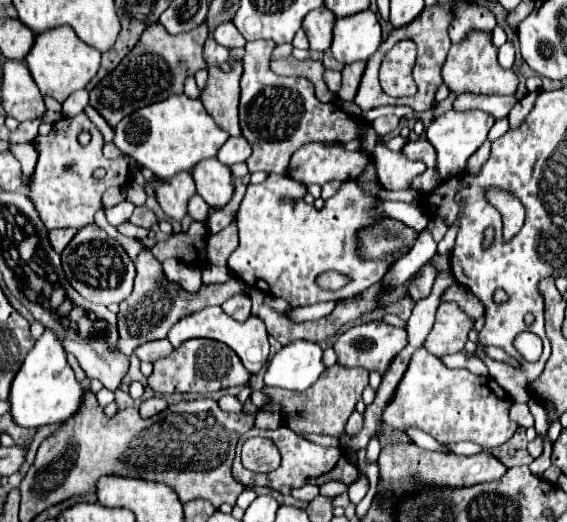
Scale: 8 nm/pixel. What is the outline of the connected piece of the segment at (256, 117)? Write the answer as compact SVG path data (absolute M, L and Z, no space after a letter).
M271 40L245 44L239 120L241 132L253 148L253 154L247 160L249 172L263 170L267 174L283 174L291 154L307 142L361 142L363 124L345 114L339 106L319 102L313 84L307 78L287 78L269 70L273 48L275 44Z

